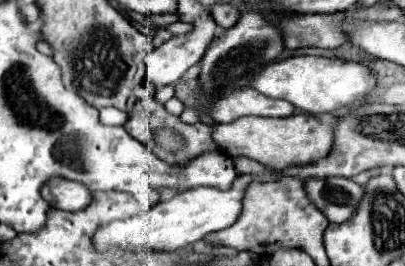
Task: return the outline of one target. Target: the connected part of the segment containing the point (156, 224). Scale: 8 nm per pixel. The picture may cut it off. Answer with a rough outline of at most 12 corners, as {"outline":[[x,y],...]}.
{"outline":[[252,182],[228,190],[198,186],[146,214],[112,222],[94,236],[98,250],[184,250],[230,228]]}

